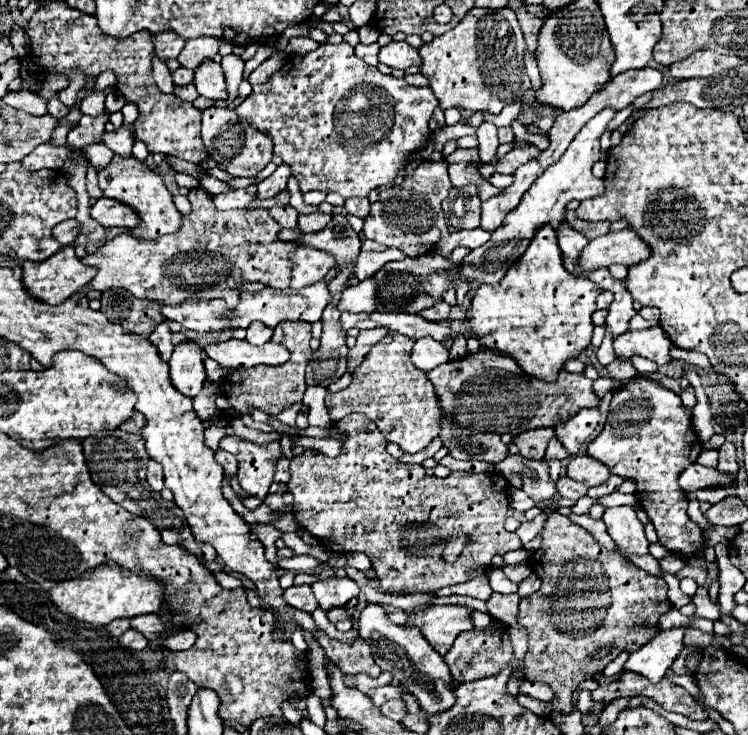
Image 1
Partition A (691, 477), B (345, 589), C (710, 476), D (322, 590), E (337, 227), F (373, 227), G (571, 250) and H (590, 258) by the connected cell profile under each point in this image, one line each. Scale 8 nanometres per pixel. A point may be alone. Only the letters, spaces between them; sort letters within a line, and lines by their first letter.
A C
B D
E
F
G
H

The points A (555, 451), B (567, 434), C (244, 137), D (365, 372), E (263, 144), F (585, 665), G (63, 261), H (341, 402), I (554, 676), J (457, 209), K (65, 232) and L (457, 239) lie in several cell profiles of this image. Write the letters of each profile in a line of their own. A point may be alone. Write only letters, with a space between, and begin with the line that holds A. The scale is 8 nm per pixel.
A
B
C E
D H
F I
G
J
K
L

